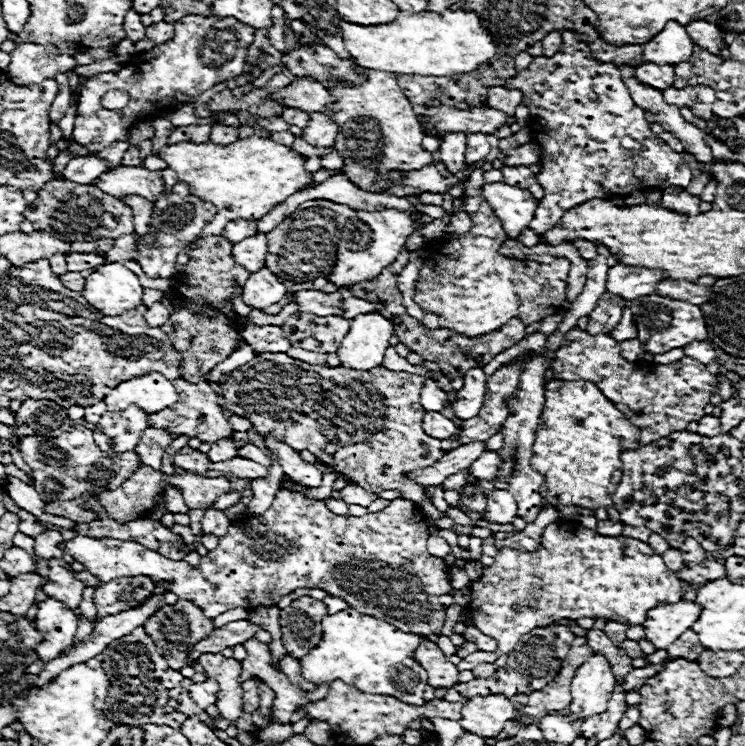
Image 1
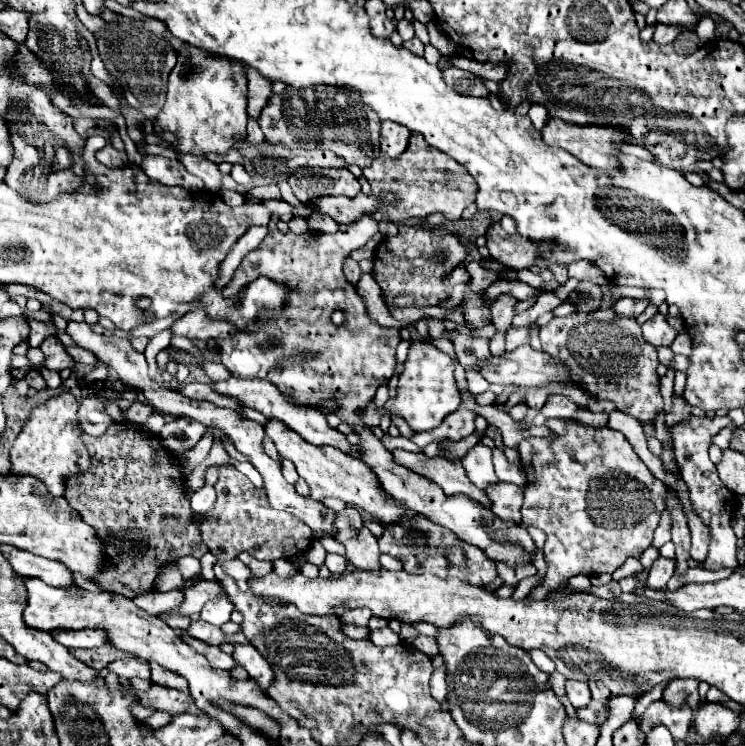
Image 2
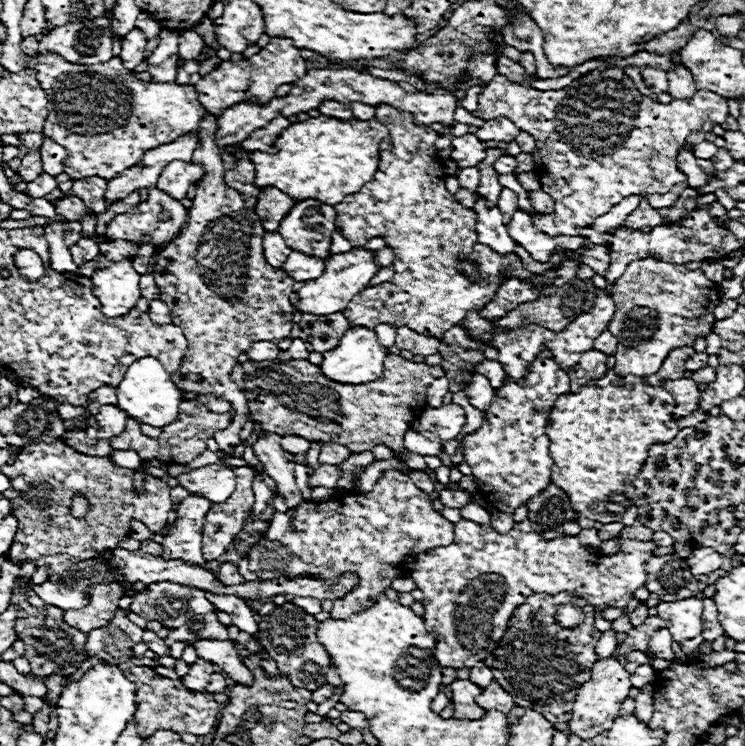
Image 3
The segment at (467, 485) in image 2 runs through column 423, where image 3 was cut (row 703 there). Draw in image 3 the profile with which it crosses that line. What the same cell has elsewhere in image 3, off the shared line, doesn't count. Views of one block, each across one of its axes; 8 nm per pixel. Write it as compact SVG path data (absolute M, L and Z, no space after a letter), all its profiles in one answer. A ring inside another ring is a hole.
M456 680L450 684L452 688L452 704L454 704L454 718L458 720L476 720L484 716L486 712L474 702L474 698L482 692L480 686L476 686L470 680Z

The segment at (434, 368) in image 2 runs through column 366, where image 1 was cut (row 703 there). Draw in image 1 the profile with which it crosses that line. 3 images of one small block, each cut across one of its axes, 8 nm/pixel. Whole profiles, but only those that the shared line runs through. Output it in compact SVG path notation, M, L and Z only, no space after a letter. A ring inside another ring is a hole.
M346 608L336 614L326 614L322 626L322 642L300 660L302 676L308 682L330 684L334 680L342 680L350 686L358 686L358 690L394 694L394 698L402 698L402 702L406 704L420 706L422 702L426 702L422 694L428 686L428 680L424 680L420 668L406 668L406 660L414 656L414 646L418 646L420 642L418 634L402 632L392 624L374 616L360 614L354 608Z

